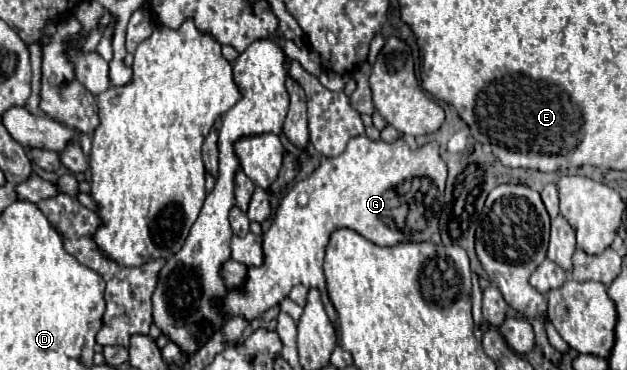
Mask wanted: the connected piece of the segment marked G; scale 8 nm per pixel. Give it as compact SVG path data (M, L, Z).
M356 136L348 142L344 154L336 158L324 158L320 166L302 182L294 184L294 188L282 198L274 222L270 230L264 234L264 264L260 268L250 268L248 278L242 290L230 290L224 298L224 314L244 316L246 320L254 320L262 316L268 308L280 304L292 290L292 286L306 284L308 288L318 288L322 295L325 311L335 328L338 327L337 315L331 304L324 275L324 256L330 234L338 228L350 228L362 234L366 240L378 246L396 246L400 242L428 242L432 234L438 230L438 218L444 202L446 186L446 164L438 154L438 144L428 142L418 150L410 150L404 140L388 144L384 140L370 140L366 136Z

